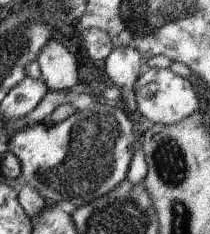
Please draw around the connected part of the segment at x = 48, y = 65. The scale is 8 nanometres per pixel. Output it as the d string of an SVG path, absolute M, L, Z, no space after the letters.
M52 37L36 56L40 80L48 91L78 89L76 59L64 47L61 38Z

